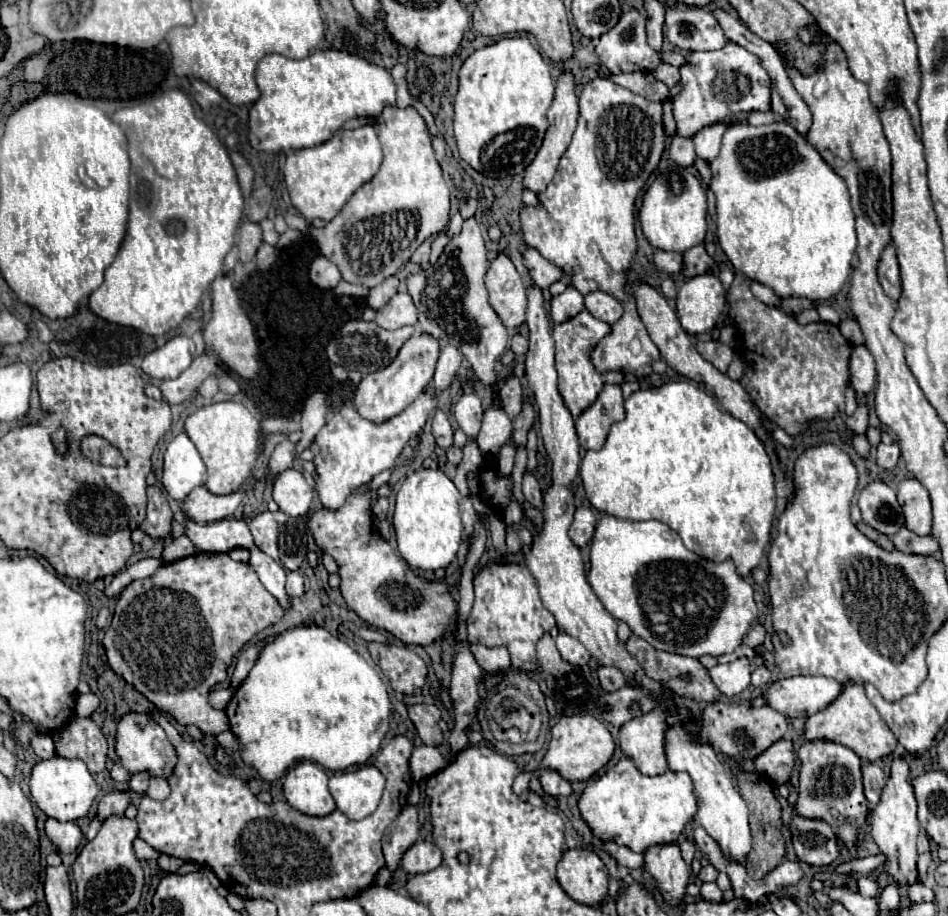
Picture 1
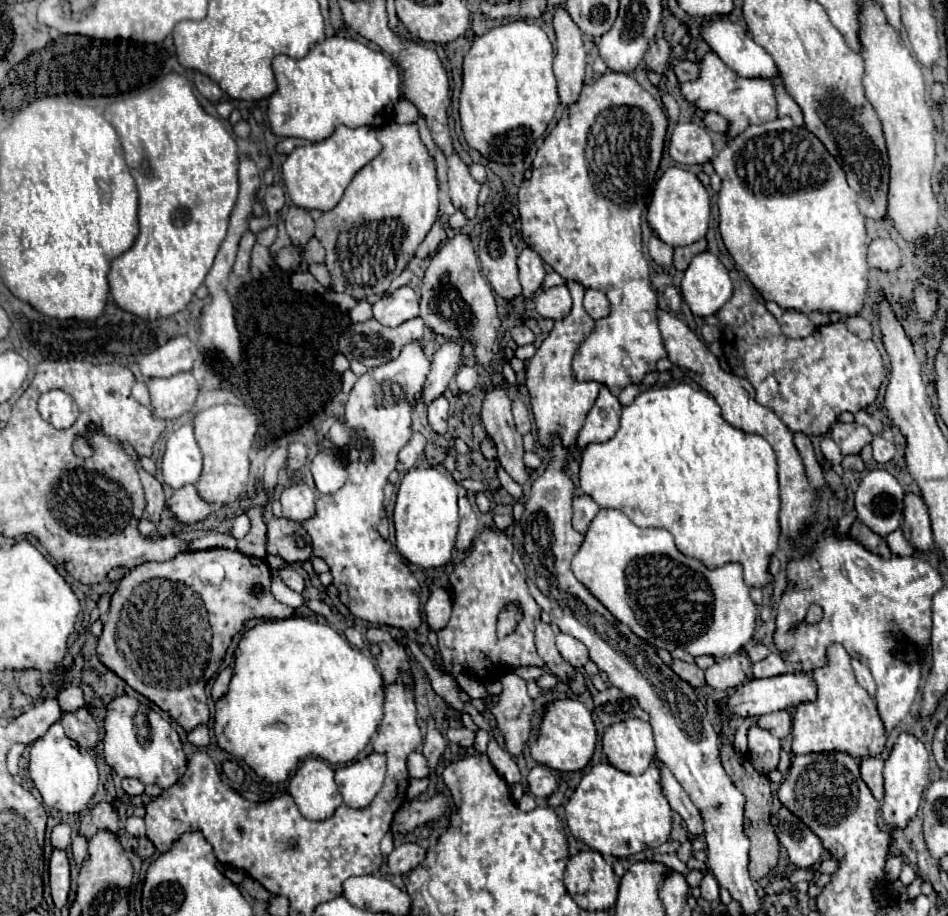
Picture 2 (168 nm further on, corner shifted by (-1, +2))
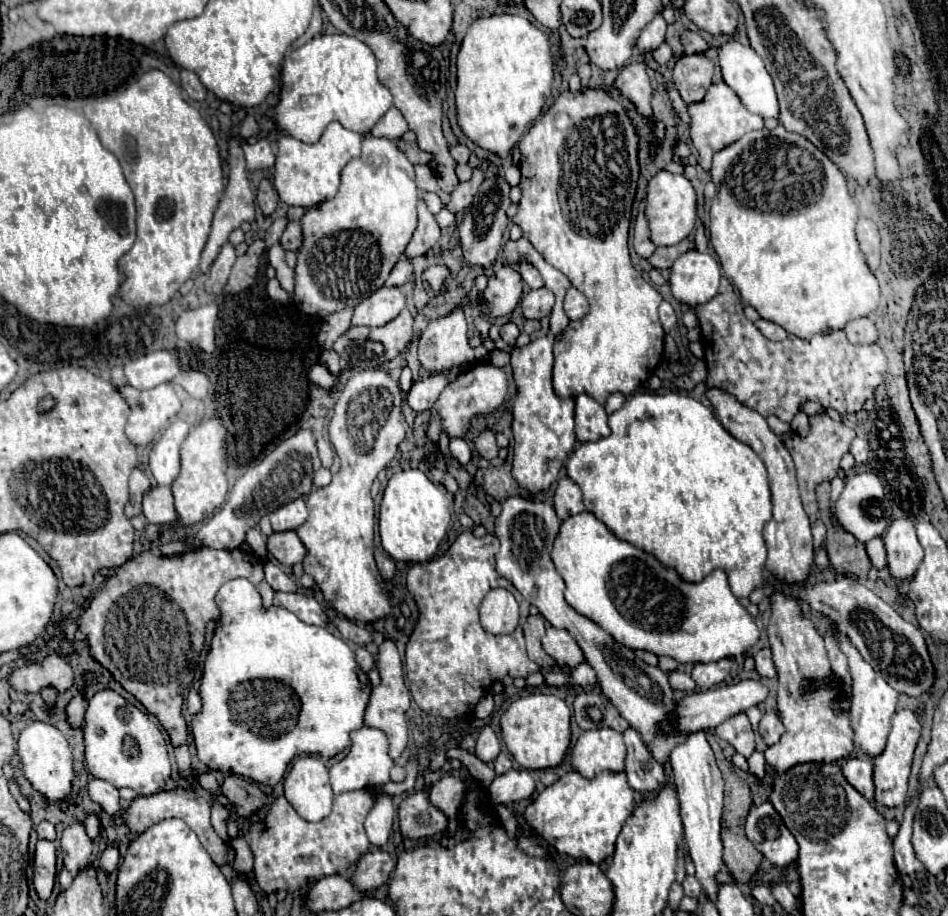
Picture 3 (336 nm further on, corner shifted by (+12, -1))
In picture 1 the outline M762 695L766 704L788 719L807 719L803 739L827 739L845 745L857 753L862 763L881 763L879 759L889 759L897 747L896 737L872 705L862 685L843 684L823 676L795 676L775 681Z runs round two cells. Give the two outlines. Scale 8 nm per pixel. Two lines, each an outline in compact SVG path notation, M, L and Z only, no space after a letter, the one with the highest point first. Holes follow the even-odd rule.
M795 676L775 681L762 695L788 719L808 718L826 709L846 684L823 676Z
M846 684L843 692L831 705L806 719L806 725L802 731L802 735L805 734L802 736L803 739L827 739L827 741L845 745L857 753L862 763L881 763L882 760L879 760L881 757L889 759L898 744L891 729L865 694L862 685Z

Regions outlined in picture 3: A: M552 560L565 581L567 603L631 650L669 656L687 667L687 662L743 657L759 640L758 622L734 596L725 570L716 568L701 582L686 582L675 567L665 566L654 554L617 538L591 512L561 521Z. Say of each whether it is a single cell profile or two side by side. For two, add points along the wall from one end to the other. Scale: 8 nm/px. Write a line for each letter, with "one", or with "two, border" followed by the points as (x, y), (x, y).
A: one

